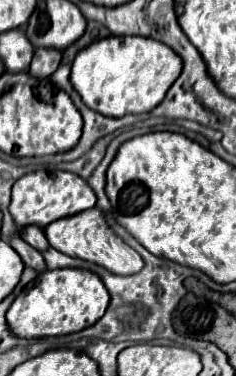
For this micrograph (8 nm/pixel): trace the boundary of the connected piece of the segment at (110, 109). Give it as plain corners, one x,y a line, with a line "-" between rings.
119,35
95,41
79,51
71,69
71,83
83,103
101,115
139,115
149,113
163,101
167,89
181,75
181,69
183,59
161,41
137,35

